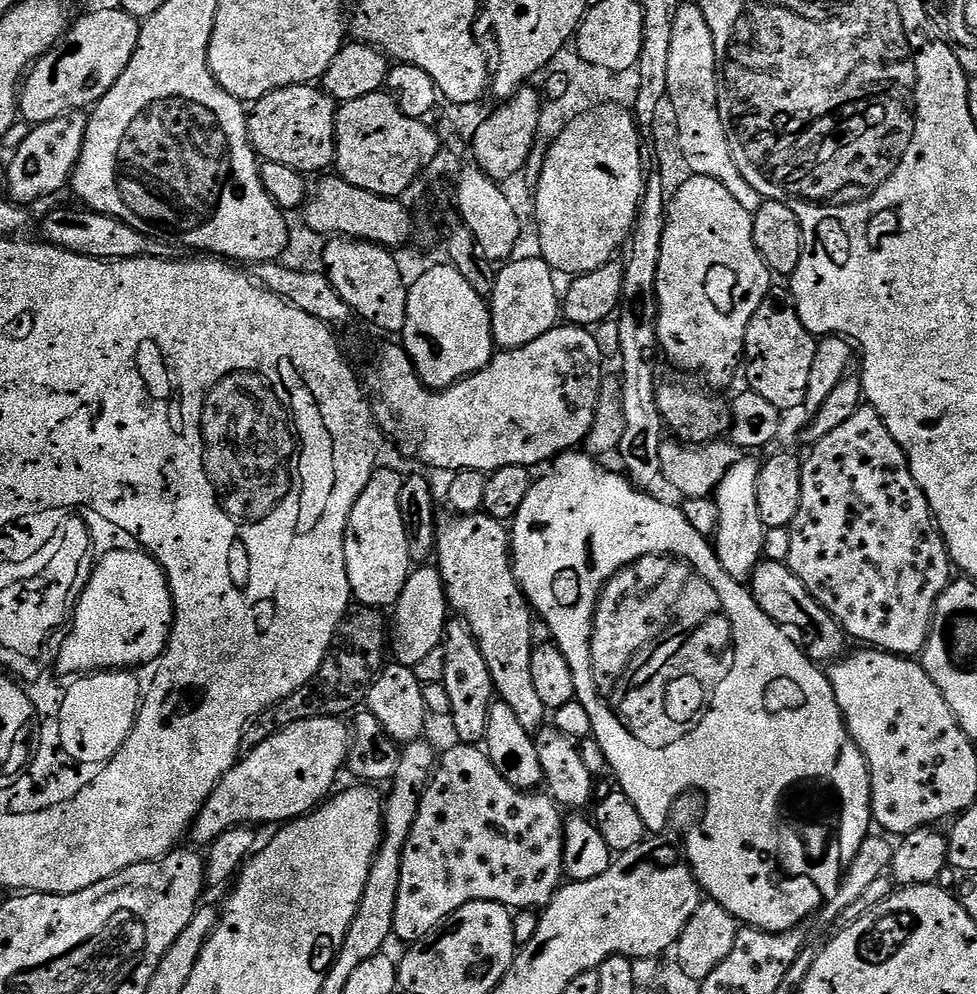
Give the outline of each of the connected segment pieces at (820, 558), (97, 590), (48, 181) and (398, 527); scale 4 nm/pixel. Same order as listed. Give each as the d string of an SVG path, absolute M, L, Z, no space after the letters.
M861 406L854 414L854 418L842 422L838 430L826 434L826 438L811 445L809 452L812 453L809 454L808 460L806 456L800 469L802 502L798 506L798 514L794 514L788 528L790 534L790 554L786 561L788 568L800 579L802 586L810 590L812 597L839 622L851 639L853 636L854 639L861 640L859 642L861 645L871 646L881 652L892 652L895 656L919 657L932 629L932 615L936 612L936 603L954 579L954 565L948 555L948 548L944 545L944 535L932 515L932 507L928 505L926 494L920 489L910 470L908 455L900 449L898 442L894 442L890 430L886 430L882 418L870 406Z
M142 550L135 553L112 555L100 566L95 579L89 584L84 600L81 600L77 616L76 631L64 648L61 667L64 669L111 667L117 665L121 670L139 668L142 664L155 663L162 654L160 648L166 638L166 630L173 624L173 600L165 572L152 556Z
M83 111L68 112L45 124L35 125L29 131L26 142L14 150L12 161L8 164L7 199L13 204L33 206L39 200L52 196L69 187L72 172L76 169L82 154L82 144L86 138L88 116Z
M384 466L377 467L370 482L366 482L366 490L362 490L358 502L354 502L354 510L350 510L344 535L346 574L350 578L355 603L365 608L391 609L414 568L402 510L398 506L398 494L404 481L403 475L399 476Z

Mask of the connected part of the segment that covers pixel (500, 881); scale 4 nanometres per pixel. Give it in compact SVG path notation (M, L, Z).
M465 744L455 745L448 753L439 757L436 771L428 782L423 796L420 797L418 806L418 818L414 820L414 826L410 830L409 840L405 844L404 854L401 856L401 880L398 882L397 905L394 907L393 933L395 939L404 940L405 945L416 944L426 934L430 934L450 914L454 914L462 906L466 906L475 900L493 900L503 904L509 910L543 910L553 896L557 888L561 887L564 876L564 820L561 809L555 800L547 794L537 794L535 791L522 792L519 788L510 786L502 774L492 765L487 751L483 747Z

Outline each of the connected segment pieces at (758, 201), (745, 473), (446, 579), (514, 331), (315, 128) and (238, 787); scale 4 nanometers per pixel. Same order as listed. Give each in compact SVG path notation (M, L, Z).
M695 2L681 3L676 21L674 21L673 41L670 44L668 99L674 104L678 114L679 141L682 154L686 156L687 165L692 175L714 178L738 198L740 205L750 213L756 213L764 204L764 197L742 178L742 170L734 162L726 130L722 126L718 98L718 61L716 43L710 26Z
M742 458L722 478L716 487L714 499L718 506L718 527L714 537L714 547L718 562L722 562L722 570L730 574L730 578L741 582L751 581L756 565L764 556L764 533L762 514L758 514L758 478L762 464L758 459Z
M483 511L448 514L445 520L443 517L436 525L434 564L440 569L449 609L462 617L482 650L482 658L486 658L486 666L490 666L492 686L499 703L510 706L520 725L526 726L528 732L539 732L545 727L544 716L548 716L550 710L542 706L542 697L534 686L534 673L530 671L533 649L531 626L534 623L534 613L512 569L512 537L505 521L495 520Z
M526 258L526 262L509 259L497 271L490 297L492 339L497 349L521 348L557 327L562 316L562 296L556 293L555 279L552 267L543 258Z
M291 84L289 88L276 88L255 101L248 112L248 137L261 161L269 160L290 166L305 174L323 173L333 167L336 159L336 110L338 104L323 87L312 84Z
M327 716L310 718L286 726L278 734L262 740L257 748L247 749L242 759L228 771L202 806L190 829L190 840L193 845L207 846L213 844L226 830L241 826L261 826L291 822L308 815L320 807L326 797L337 787L336 775L345 771L348 763L348 751L352 745L352 733L343 719Z

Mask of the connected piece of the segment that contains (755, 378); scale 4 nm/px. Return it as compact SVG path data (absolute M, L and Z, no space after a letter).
M773 287L762 306L758 306L754 318L750 318L750 326L746 330L743 359L746 368L748 364L747 387L762 394L762 398L775 408L803 409L817 343L817 337L811 336L806 326L802 326L791 291L787 287Z

